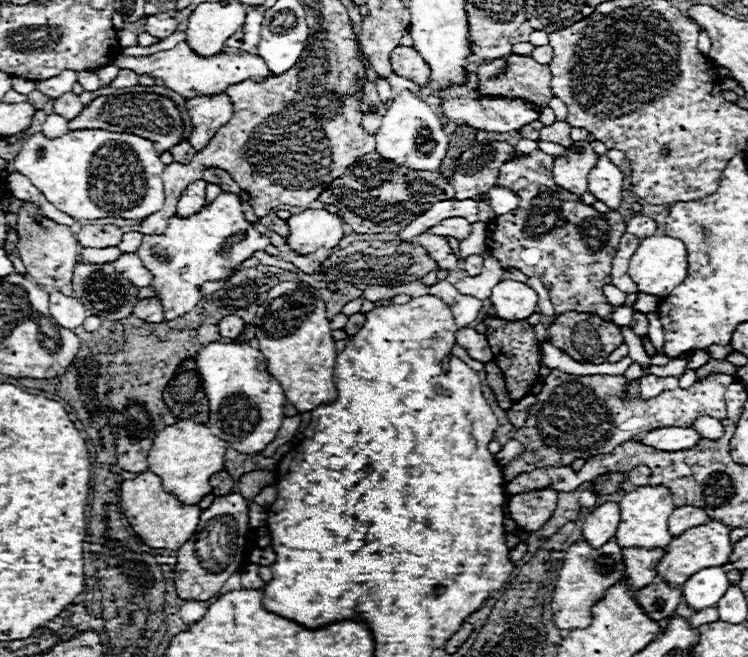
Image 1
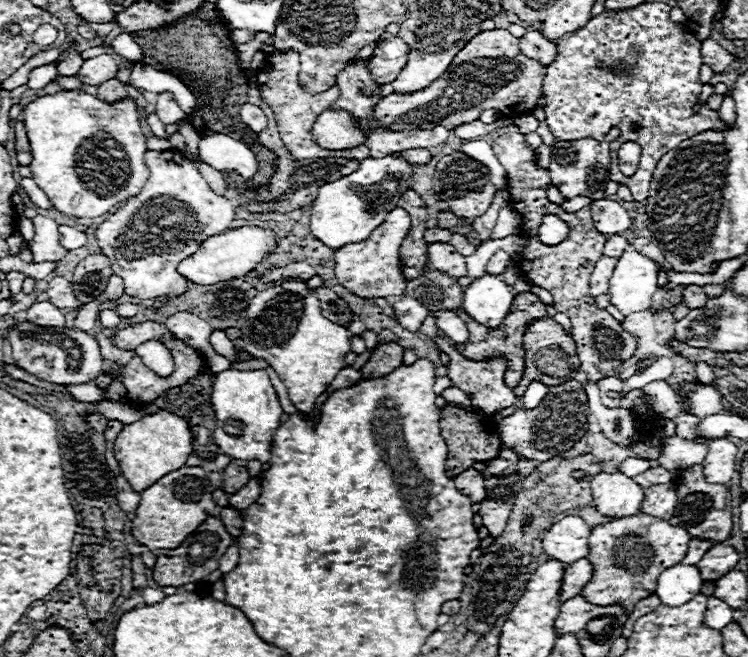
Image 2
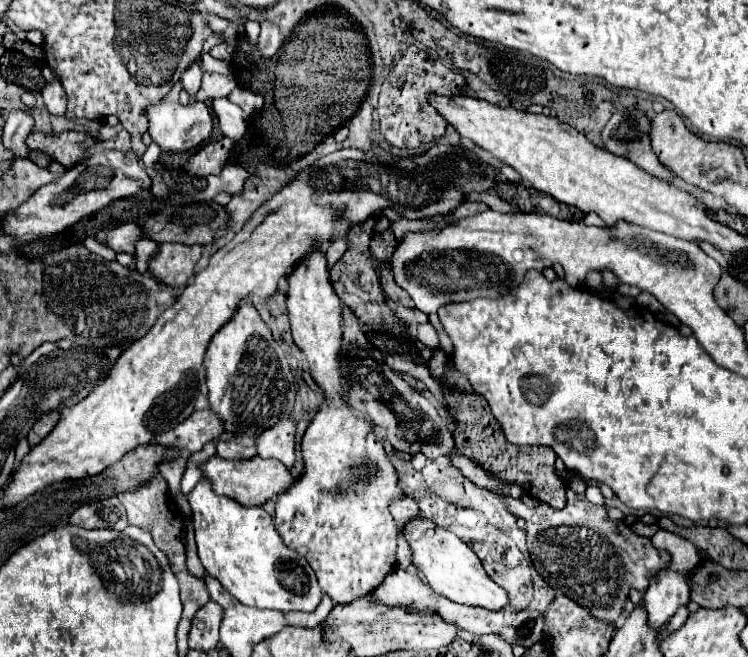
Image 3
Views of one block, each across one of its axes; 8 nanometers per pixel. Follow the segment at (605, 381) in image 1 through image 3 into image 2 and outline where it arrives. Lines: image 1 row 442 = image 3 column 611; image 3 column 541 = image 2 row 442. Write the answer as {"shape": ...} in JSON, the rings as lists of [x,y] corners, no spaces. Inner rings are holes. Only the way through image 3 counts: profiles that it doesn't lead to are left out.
{"shape":[[[566,380],[560,386],[550,388],[550,392],[544,396],[538,408],[526,410],[518,408],[514,414],[506,416],[498,424],[498,434],[504,444],[508,444],[520,458],[530,458],[530,460],[548,460],[554,454],[566,452],[568,448],[574,446],[576,440],[584,436],[586,428],[586,394],[580,382],[576,380]]]}

